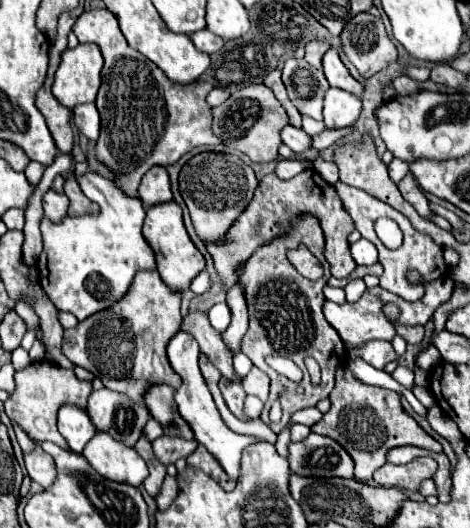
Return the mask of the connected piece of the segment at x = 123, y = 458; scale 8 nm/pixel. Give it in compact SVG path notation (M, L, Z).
M102 431L94 435L82 455L104 479L116 483L128 483L132 487L138 487L148 475L148 463L136 453L136 449L116 443L110 435Z

